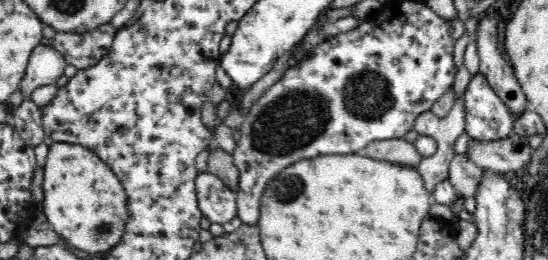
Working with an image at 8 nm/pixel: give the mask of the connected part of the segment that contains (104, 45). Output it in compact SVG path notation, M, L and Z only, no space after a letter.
M106 23L82 34L73 31L57 31L48 43L62 53L67 64L72 64L77 69L88 68L96 64L104 54L108 54L107 50L114 40L116 30L115 26Z

